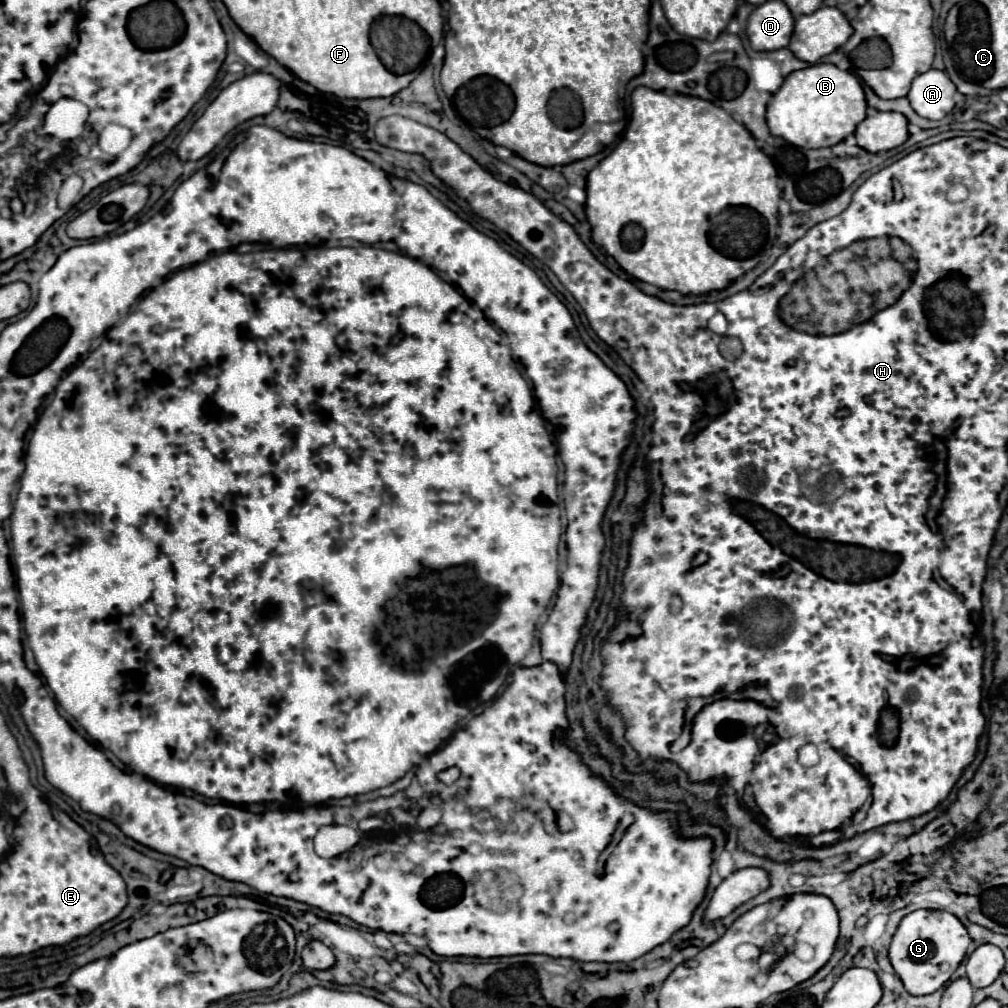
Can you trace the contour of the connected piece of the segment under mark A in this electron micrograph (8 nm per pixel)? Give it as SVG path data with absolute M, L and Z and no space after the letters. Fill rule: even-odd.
M931 68L913 80L907 98L919 116L927 120L941 120L953 110L955 94L957 88L949 76L941 70Z

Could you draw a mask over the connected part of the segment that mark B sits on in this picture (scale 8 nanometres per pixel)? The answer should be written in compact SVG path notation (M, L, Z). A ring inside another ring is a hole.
M815 64L803 70L795 70L785 78L785 84L771 96L767 104L767 124L773 136L785 138L789 144L797 148L817 149L833 146L845 140L849 134L855 132L857 124L865 118L867 102L859 80L845 70L839 70L835 64Z

